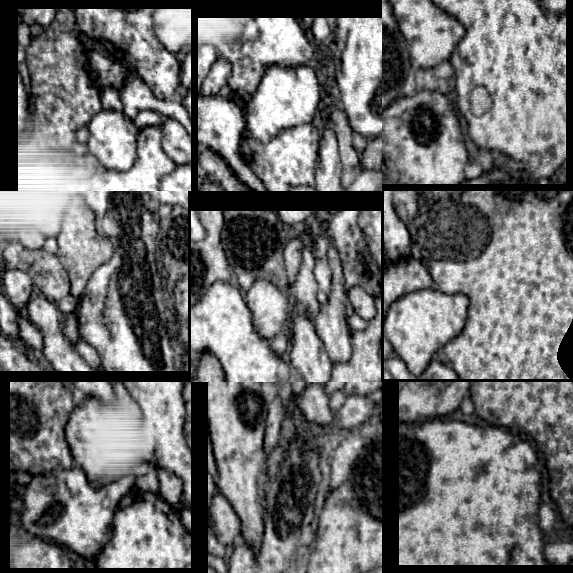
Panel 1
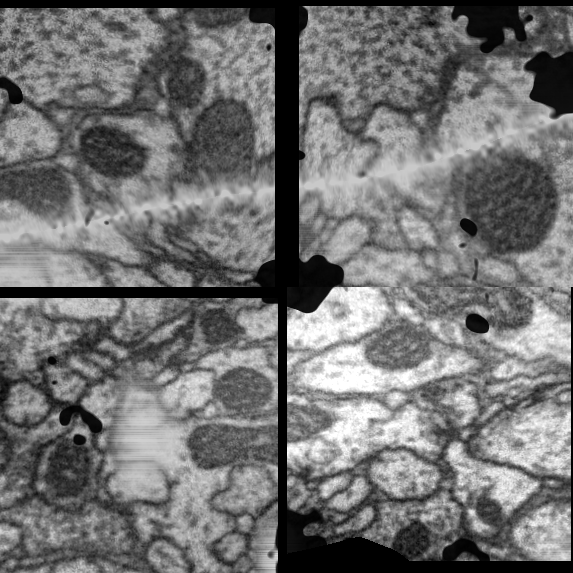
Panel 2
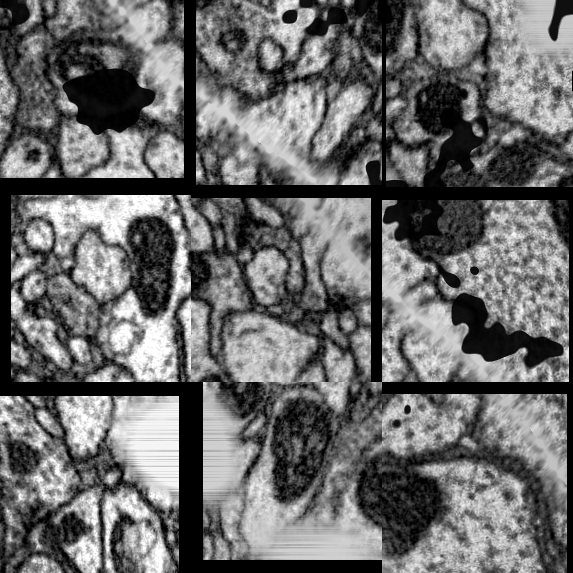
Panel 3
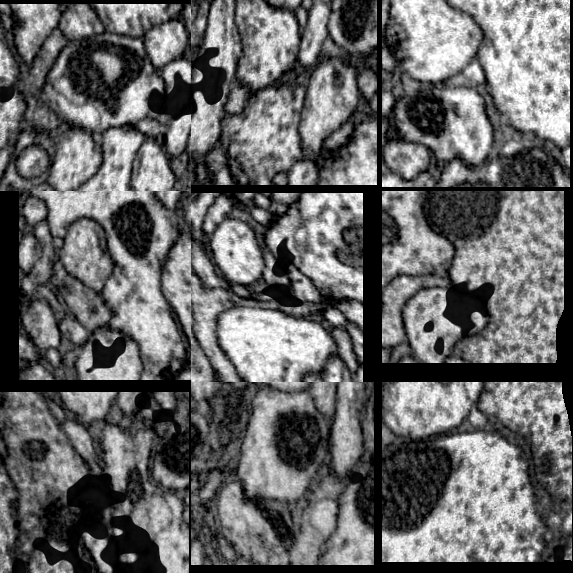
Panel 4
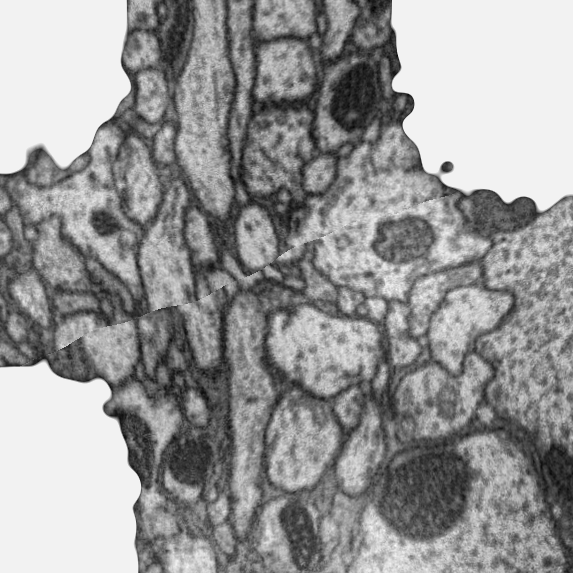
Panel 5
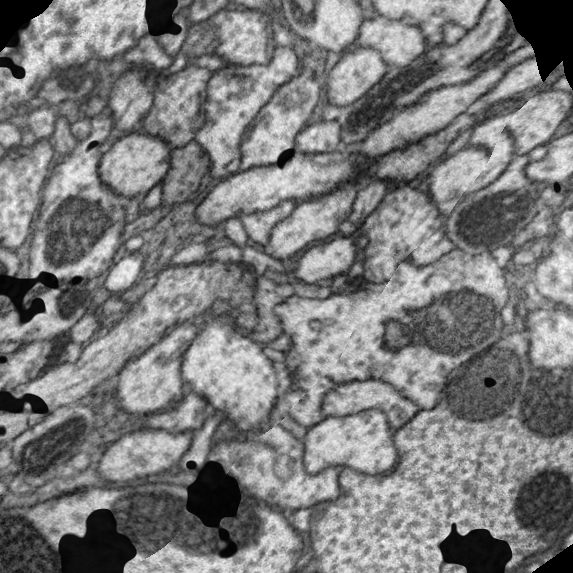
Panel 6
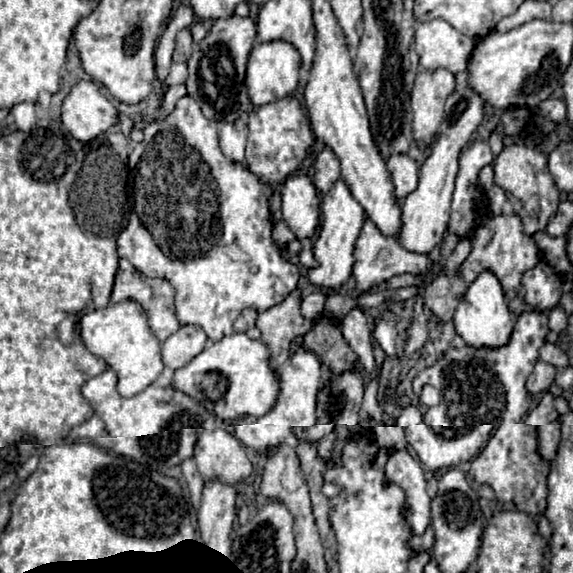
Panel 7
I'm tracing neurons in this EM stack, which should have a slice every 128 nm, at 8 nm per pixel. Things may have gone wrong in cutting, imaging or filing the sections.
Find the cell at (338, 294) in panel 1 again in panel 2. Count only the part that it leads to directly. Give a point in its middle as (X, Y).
(346, 239)

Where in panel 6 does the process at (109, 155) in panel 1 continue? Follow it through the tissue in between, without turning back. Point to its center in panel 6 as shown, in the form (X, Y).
(247, 37)

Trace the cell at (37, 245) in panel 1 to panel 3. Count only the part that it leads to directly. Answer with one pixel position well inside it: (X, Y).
(40, 237)

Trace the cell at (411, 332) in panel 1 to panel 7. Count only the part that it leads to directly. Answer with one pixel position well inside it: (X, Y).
(118, 335)

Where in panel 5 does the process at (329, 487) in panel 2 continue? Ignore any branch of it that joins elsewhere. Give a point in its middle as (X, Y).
(27, 290)

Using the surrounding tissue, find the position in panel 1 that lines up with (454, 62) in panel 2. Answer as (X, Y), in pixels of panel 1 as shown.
(528, 436)

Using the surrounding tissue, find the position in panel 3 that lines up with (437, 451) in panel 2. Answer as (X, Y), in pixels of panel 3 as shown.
(112, 470)

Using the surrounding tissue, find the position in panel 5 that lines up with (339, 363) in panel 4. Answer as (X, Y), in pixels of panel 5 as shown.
(369, 353)

